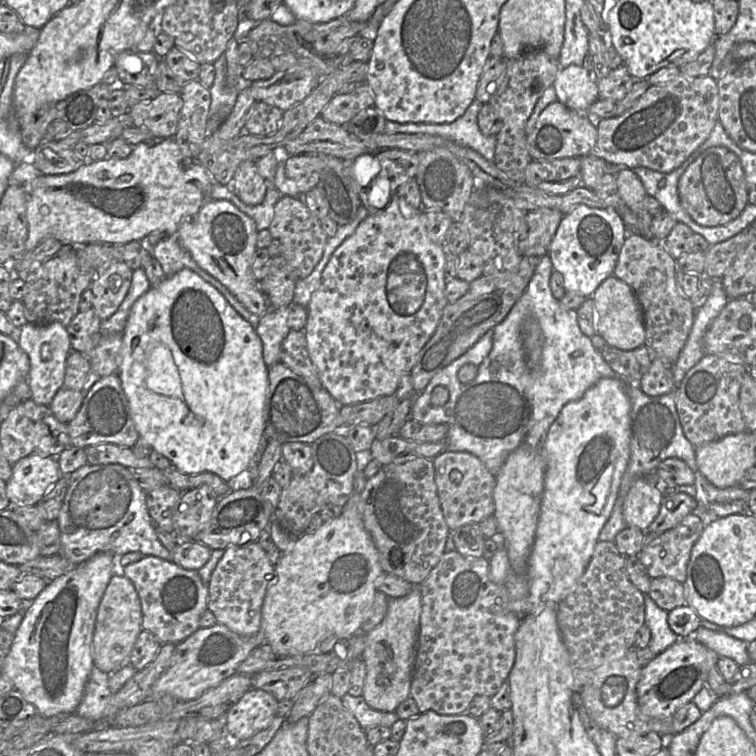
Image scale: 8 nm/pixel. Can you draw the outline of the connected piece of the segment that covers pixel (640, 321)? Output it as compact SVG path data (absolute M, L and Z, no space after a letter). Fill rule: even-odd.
M614 275L606 278L591 296L595 310L595 331L607 345L620 350L633 350L644 344L644 314L633 290Z

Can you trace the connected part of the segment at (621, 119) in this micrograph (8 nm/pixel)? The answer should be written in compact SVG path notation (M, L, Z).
M679 75L666 84L651 85L622 115L596 120L597 142L588 156L604 159L611 166L672 172L708 139L718 121L718 109L717 80L709 75Z

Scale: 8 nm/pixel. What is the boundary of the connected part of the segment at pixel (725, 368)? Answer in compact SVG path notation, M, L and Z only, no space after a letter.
M705 354L675 389L676 409L685 437L699 447L730 434L746 431L740 410L741 382L748 367L726 358Z

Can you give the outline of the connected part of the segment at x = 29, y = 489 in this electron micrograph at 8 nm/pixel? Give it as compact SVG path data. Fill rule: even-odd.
M29 455L12 467L12 476L6 482L6 494L11 506L34 506L48 490L62 477L56 458Z

